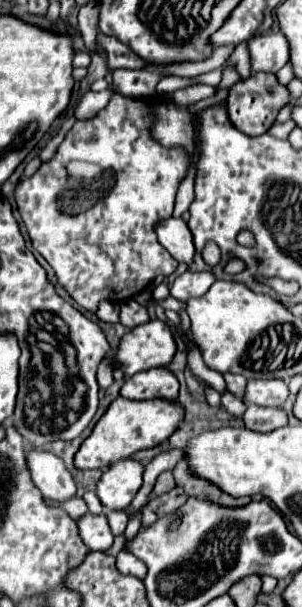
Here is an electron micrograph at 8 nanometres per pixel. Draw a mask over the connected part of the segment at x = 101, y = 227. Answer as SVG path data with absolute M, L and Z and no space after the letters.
M112 94L110 102L90 120L76 120L76 124L72 126L72 130L66 134L64 142L60 144L58 152L48 160L48 162L42 162L40 170L20 182L16 186L16 206L18 206L18 212L26 224L26 230L28 230L28 236L32 240L32 246L34 250L38 250L46 262L54 268L56 272L56 278L58 278L58 284L64 286L64 290L82 306L86 308L88 312L96 312L98 310L98 304L102 300L110 300L110 302L126 302L130 298L134 298L136 294L140 294L156 276L170 276L178 262L166 252L166 248L162 248L156 240L156 232L154 232L154 224L162 218L168 218L172 214L172 208L174 208L174 198L176 198L176 190L178 190L178 184L182 180L182 176L186 174L186 168L188 168L188 156L176 148L176 150L168 150L168 148L162 148L158 142L154 142L150 138L150 126L152 126L152 114L150 114L150 106L146 100L140 100L140 98L126 98L122 94Z

